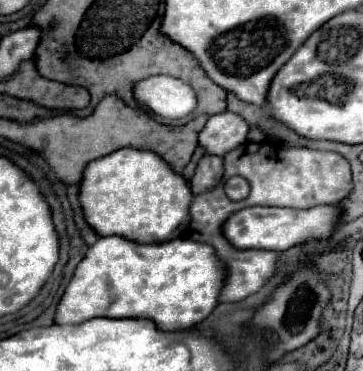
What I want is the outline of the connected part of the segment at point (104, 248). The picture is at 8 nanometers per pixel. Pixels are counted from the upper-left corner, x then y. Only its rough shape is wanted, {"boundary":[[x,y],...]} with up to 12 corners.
{"boundary":[[99,238],[55,324],[149,318],[177,332],[217,306],[221,270],[187,238]]}

